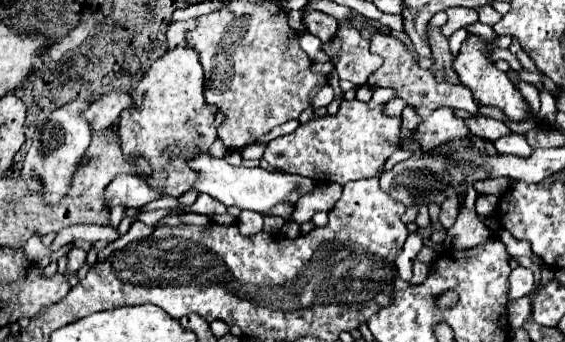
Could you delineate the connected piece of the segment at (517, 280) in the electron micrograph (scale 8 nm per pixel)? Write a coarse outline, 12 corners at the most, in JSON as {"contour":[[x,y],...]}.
{"contour":[[515,268],[509,274],[509,300],[533,288],[533,272]]}

